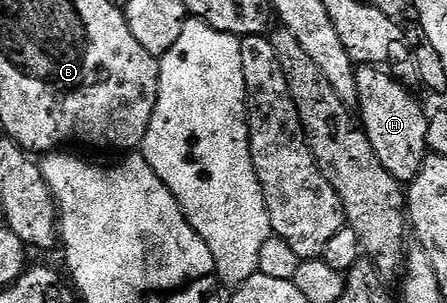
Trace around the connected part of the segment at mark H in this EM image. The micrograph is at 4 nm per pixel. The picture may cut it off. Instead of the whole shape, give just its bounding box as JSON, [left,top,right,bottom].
[356,65,430,183]

